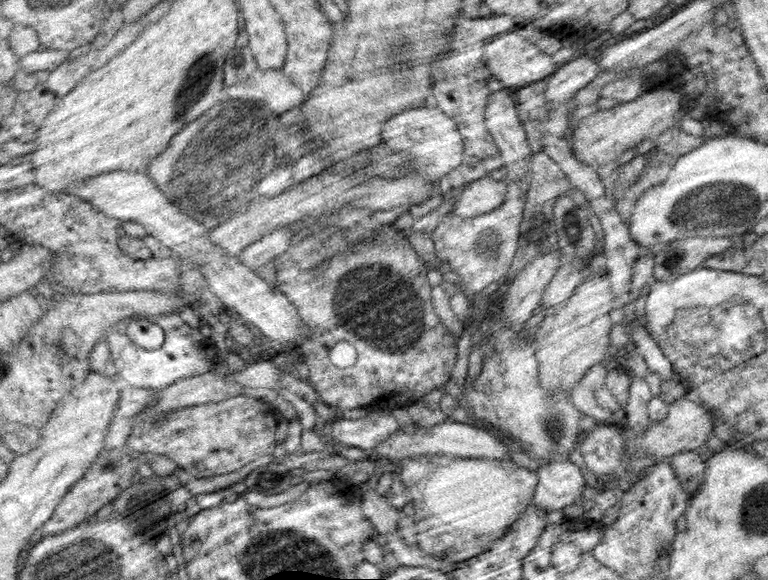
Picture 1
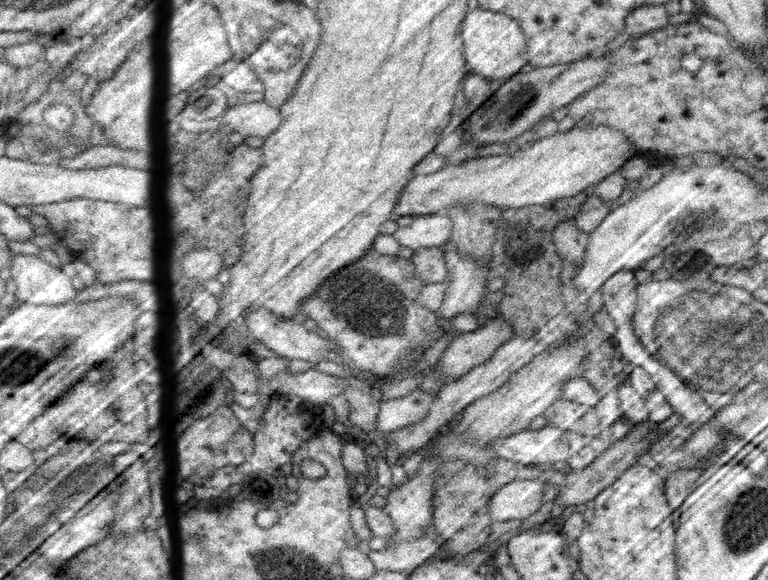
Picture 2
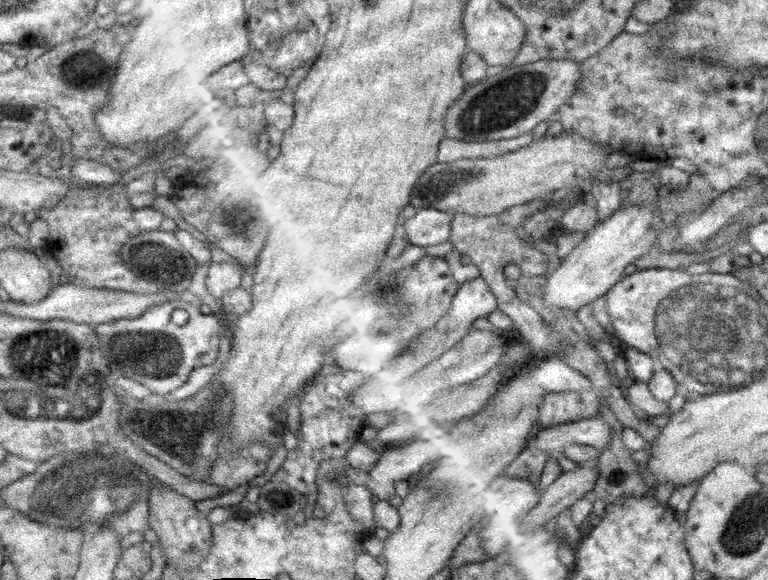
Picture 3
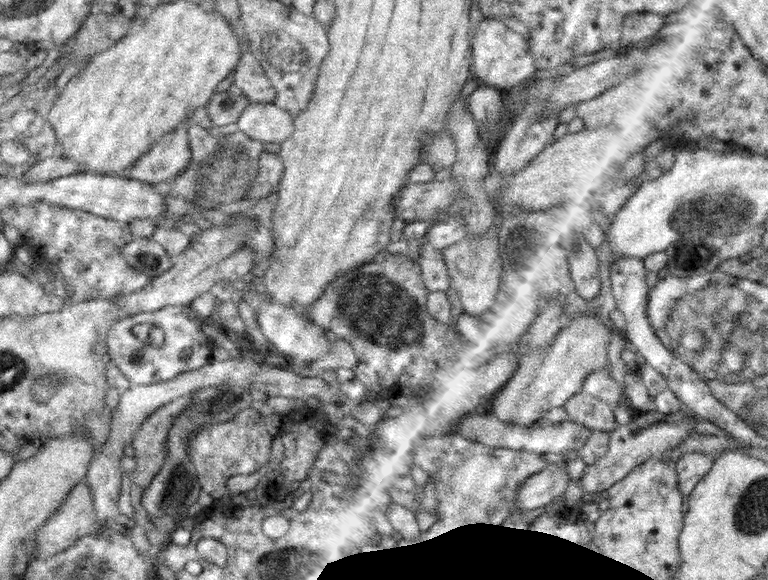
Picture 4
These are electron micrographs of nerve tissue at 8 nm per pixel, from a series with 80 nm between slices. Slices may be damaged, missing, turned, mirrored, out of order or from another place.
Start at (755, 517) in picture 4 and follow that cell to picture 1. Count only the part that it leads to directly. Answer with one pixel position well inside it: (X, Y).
(744, 510)

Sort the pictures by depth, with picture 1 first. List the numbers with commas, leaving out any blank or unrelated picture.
1, 4, 2, 3

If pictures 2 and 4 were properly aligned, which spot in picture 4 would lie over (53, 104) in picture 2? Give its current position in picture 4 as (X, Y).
(23, 112)

